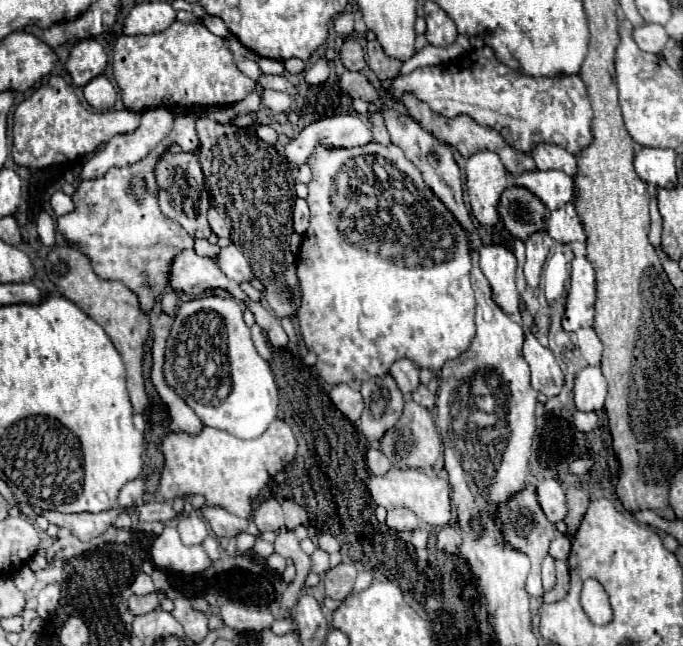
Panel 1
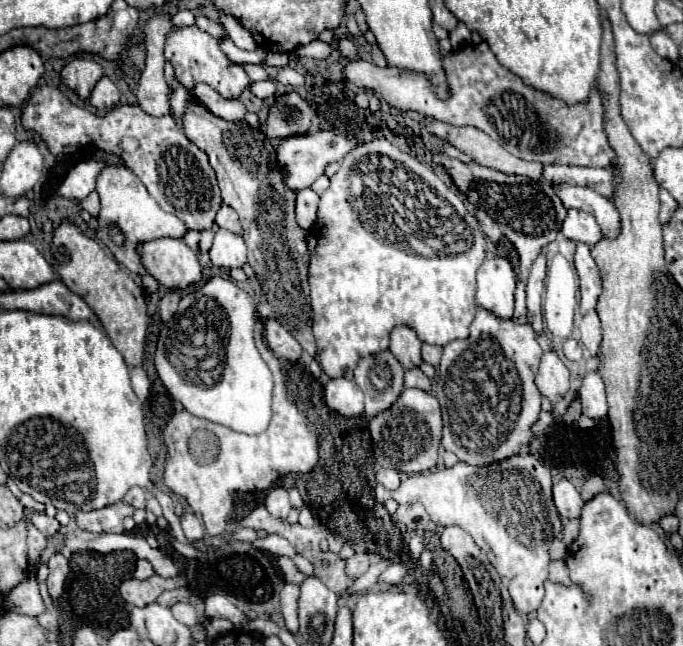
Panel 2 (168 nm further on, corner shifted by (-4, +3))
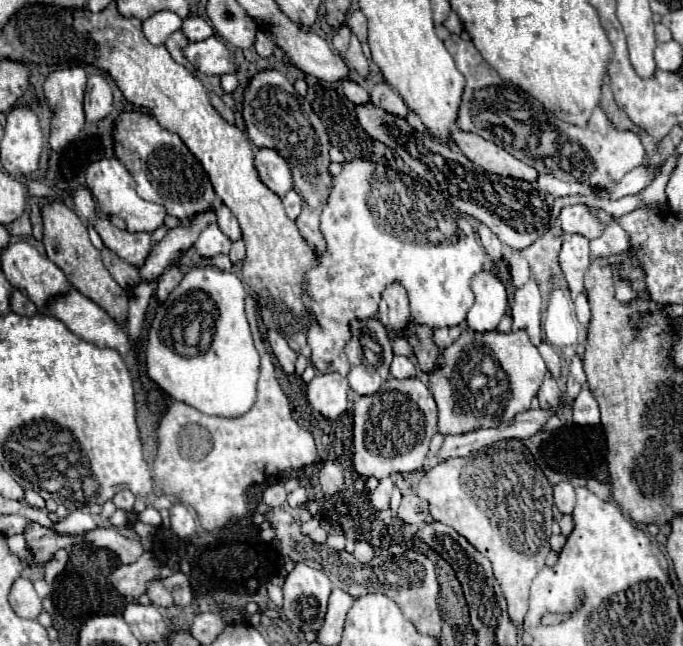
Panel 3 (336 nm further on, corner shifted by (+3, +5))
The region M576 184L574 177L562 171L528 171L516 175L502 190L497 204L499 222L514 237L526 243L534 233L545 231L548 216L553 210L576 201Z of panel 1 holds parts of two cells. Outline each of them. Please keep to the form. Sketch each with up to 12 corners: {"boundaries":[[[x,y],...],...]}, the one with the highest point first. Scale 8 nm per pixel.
{"boundaries":[[[528,171],[512,183],[541,198],[549,213],[575,202],[574,177]],[[509,182],[497,204],[499,222],[526,243],[545,231],[541,198]]]}

